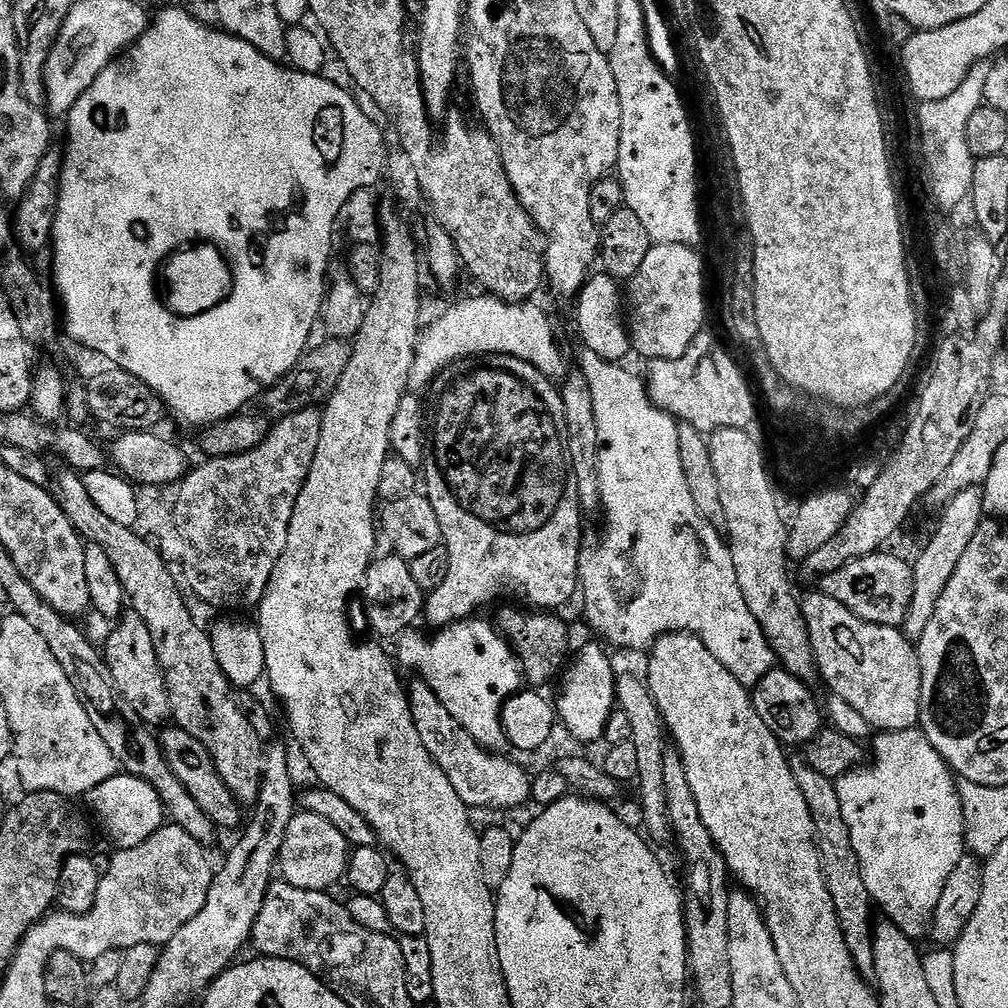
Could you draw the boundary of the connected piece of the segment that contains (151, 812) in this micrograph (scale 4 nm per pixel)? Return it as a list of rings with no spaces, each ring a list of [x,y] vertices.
[[[117,774],[87,793],[87,800],[92,807],[91,815],[100,819],[101,826],[108,831],[117,849],[133,848],[146,842],[146,838],[153,836],[166,823],[164,803],[158,798],[158,790],[137,776]]]

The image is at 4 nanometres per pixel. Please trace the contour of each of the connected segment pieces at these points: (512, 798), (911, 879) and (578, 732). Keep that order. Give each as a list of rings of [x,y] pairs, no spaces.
[[[416,678],[412,684],[409,683],[408,705],[411,708],[411,718],[414,720],[414,726],[417,727],[418,734],[421,735],[422,744],[426,750],[430,751],[430,756],[437,762],[439,768],[450,780],[451,786],[458,793],[458,798],[467,805],[470,810],[476,808],[516,808],[524,802],[531,799],[531,775],[525,771],[521,765],[517,764],[515,759],[504,757],[498,752],[493,752],[481,747],[476,739],[468,730],[450,712],[443,706],[442,702],[422,678]]]
[[[917,726],[897,732],[881,732],[873,735],[873,737],[872,748],[870,744],[870,763],[867,766],[856,768],[852,772],[847,772],[835,781],[838,790],[838,802],[842,802],[842,818],[850,830],[850,842],[854,846],[854,854],[860,863],[862,878],[866,882],[866,890],[872,898],[873,905],[879,911],[881,908],[888,915],[885,917],[891,923],[897,924],[904,931],[905,936],[919,938],[923,932],[925,935],[929,931],[932,911],[938,906],[938,898],[942,898],[944,884],[950,878],[950,874],[954,874],[954,866],[958,866],[958,862],[966,855],[963,804],[960,801],[958,780],[947,762],[942,758],[942,754],[938,754],[938,750],[934,750],[934,746],[930,742],[930,738],[926,738],[923,728]]]
[[[588,644],[580,653],[571,657],[560,684],[560,697],[555,697],[554,707],[567,729],[567,735],[573,740],[588,744],[591,740],[600,740],[607,728],[608,719],[617,707],[616,678],[617,669],[612,669],[612,660],[596,644]]]

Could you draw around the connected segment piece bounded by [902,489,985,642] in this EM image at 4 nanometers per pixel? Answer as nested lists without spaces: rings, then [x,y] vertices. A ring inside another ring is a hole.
[[[968,489],[959,492],[952,500],[943,507],[943,512],[938,526],[931,536],[928,544],[921,552],[917,560],[913,561],[915,574],[914,598],[911,600],[908,617],[904,619],[902,631],[909,640],[919,641],[920,636],[930,626],[934,616],[934,606],[941,598],[943,590],[946,590],[947,582],[950,582],[963,551],[970,546],[974,533],[984,519],[984,498],[977,489]]]

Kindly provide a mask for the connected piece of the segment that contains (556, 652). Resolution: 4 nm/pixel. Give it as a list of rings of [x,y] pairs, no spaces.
[[[504,608],[494,617],[494,623],[500,635],[512,645],[513,652],[519,656],[523,679],[527,683],[529,680],[532,683],[529,685],[532,686],[548,684],[552,679],[555,681],[565,671],[566,661],[570,656],[568,628],[556,617],[559,615],[551,611],[524,608]]]

